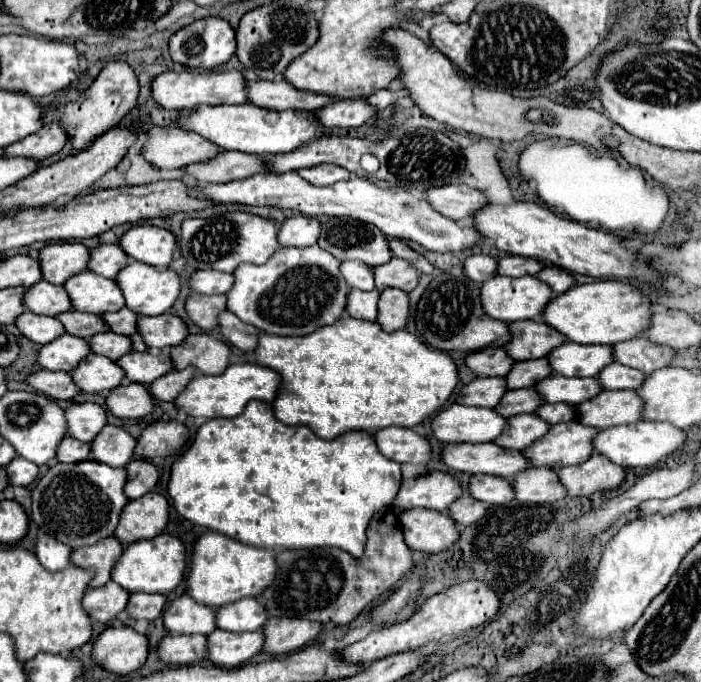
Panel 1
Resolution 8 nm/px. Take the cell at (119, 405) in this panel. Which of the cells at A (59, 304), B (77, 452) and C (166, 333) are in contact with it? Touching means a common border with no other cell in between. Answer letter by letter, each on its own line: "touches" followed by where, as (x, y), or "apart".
A: apart
B: apart
C: apart

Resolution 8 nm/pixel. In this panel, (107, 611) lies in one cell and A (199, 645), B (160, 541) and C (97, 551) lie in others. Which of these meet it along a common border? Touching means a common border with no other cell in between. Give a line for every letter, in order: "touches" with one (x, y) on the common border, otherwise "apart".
A: apart
B: touches (121, 586)
C: touches (99, 586)

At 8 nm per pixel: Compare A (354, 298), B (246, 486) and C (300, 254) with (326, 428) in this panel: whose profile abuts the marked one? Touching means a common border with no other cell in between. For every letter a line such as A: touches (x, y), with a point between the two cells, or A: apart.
A: touches (359, 318)
B: touches (312, 430)
C: touches (302, 335)

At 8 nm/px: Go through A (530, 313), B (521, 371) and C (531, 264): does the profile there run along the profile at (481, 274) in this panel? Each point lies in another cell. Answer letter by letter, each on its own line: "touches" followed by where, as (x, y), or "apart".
A: touches (488, 279)
B: apart
C: touches (497, 266)

